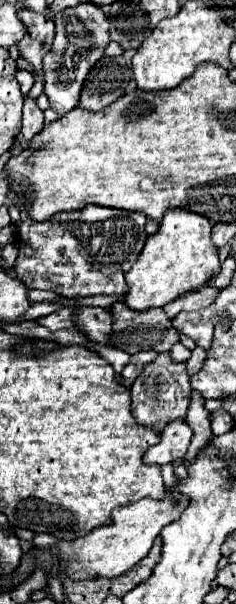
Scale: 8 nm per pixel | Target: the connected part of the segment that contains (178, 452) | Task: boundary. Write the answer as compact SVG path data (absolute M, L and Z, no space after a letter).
M171 420L161 432L161 442L145 452L145 462L163 466L175 458L183 458L191 444L191 436L193 432L185 420Z

